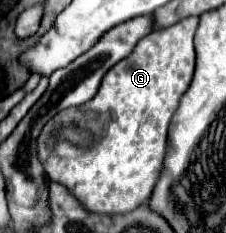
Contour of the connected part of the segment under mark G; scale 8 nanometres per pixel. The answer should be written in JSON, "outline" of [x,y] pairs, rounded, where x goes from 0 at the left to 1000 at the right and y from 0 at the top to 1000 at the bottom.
{"outline":[[[827,73],[757,116],[686,124],[615,176],[571,245],[482,296],[447,348],[447,382],[376,451],[385,468],[456,485],[482,519],[482,554],[447,605],[350,674],[208,682],[208,554],[243,554],[252,528],[226,511],[226,528],[190,545],[181,588],[164,597],[164,639],[217,777],[296,794],[376,897],[482,923],[571,914],[659,854],[730,674],[748,519],[854,339],[854,150],[872,107],[872,73]]]}

